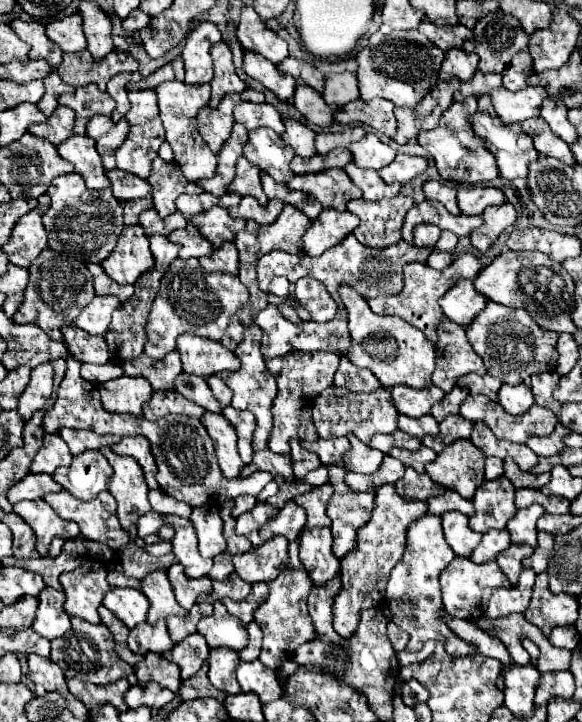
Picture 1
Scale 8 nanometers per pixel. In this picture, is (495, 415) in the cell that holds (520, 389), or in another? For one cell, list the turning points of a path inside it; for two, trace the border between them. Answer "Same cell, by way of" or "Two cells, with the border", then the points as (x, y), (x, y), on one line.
Two cells, with the border (498, 401), (499, 404), (505, 409), (505, 412), (514, 415), (526, 414), (535, 404)

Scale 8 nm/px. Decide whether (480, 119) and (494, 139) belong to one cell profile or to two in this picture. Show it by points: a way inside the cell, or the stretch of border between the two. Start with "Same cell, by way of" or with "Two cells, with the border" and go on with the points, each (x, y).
Same cell, by way of (488, 126)

